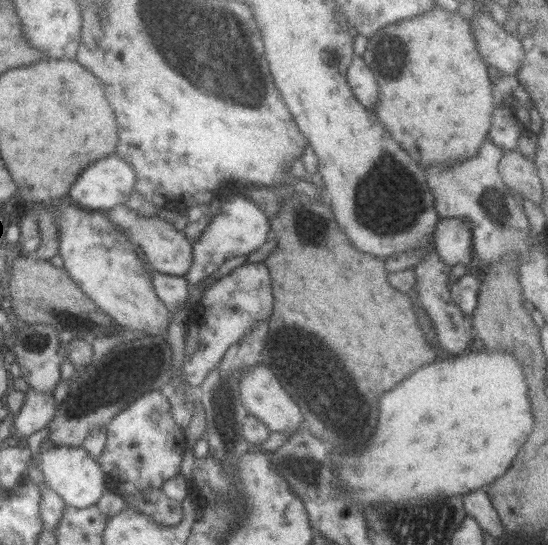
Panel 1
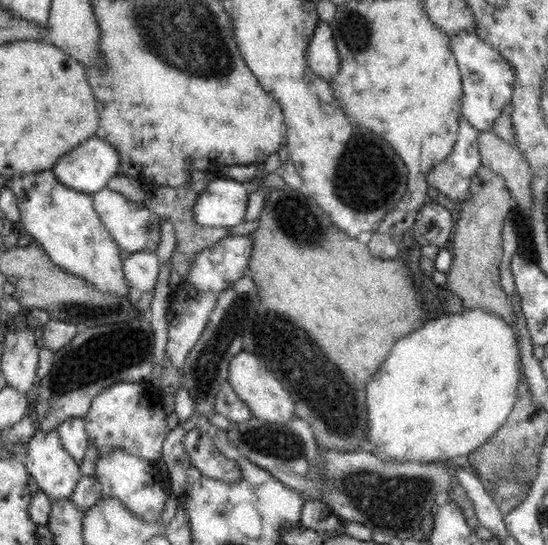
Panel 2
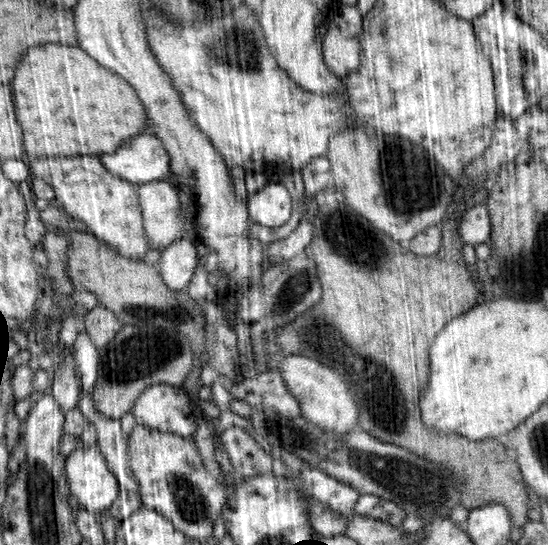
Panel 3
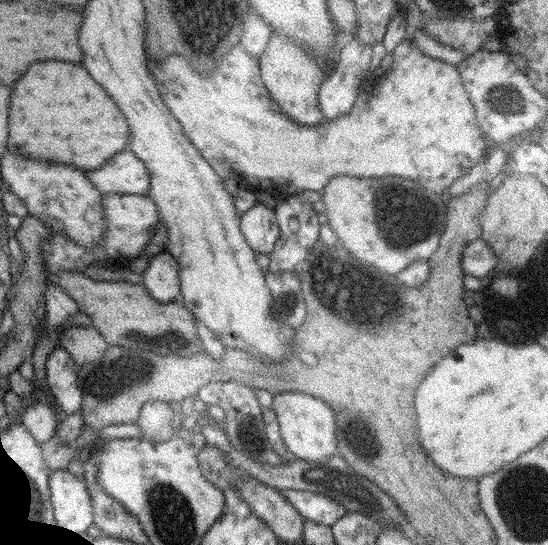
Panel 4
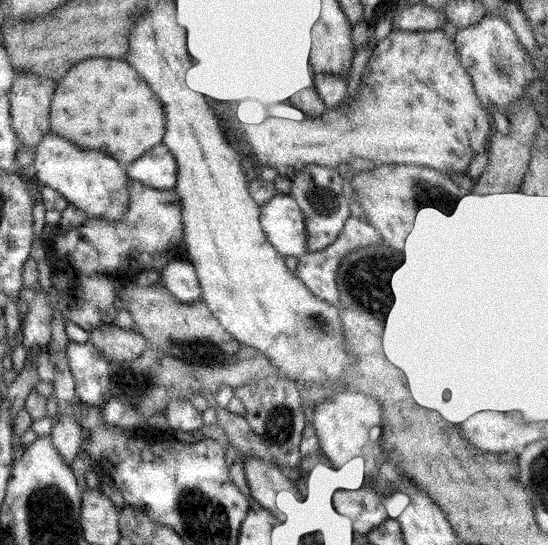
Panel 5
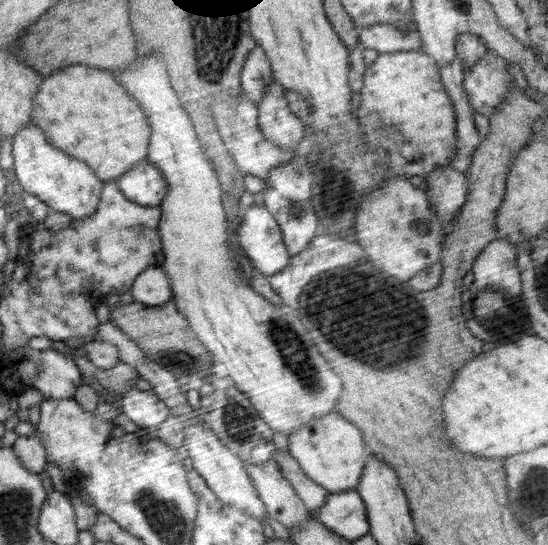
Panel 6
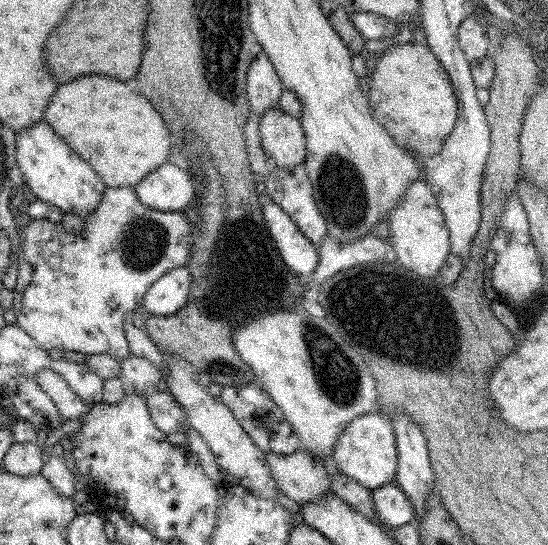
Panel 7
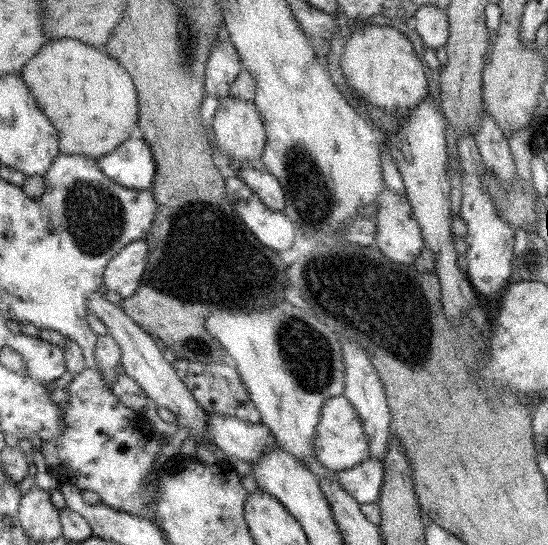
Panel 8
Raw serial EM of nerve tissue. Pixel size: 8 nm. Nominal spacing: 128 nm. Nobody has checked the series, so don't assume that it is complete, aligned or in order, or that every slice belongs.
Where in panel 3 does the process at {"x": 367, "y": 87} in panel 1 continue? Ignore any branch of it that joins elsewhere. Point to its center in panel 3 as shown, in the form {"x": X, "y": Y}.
{"x": 341, "y": 47}

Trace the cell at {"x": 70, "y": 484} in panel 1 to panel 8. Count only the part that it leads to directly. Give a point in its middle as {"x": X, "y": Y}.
{"x": 40, "y": 521}

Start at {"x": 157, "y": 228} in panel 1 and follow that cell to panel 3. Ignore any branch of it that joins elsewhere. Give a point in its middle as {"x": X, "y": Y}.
{"x": 164, "y": 219}

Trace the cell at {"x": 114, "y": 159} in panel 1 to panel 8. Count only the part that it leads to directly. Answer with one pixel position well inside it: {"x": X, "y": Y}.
{"x": 131, "y": 165}

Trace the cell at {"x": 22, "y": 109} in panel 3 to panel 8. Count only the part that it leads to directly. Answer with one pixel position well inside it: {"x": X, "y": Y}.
{"x": 95, "y": 105}

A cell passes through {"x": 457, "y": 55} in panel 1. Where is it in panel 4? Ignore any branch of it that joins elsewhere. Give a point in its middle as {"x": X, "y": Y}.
{"x": 411, "y": 117}

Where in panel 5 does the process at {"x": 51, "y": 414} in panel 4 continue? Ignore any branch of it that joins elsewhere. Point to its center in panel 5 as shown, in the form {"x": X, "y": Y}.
{"x": 66, "y": 436}

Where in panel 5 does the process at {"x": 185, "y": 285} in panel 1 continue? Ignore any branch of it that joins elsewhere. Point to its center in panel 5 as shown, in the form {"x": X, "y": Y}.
{"x": 179, "y": 279}

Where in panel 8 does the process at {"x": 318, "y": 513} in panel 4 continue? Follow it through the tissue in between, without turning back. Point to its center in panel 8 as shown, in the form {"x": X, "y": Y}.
{"x": 363, "y": 483}

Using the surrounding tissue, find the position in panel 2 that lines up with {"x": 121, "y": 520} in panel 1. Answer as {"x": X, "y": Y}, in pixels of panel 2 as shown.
{"x": 104, "y": 500}

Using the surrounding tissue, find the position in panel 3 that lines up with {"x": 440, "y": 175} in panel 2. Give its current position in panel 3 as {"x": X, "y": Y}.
{"x": 477, "y": 170}

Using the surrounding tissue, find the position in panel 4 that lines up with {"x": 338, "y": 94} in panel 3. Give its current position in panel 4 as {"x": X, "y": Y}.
{"x": 341, "y": 130}

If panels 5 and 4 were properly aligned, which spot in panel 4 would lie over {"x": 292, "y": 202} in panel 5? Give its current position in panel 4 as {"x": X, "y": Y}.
{"x": 272, "y": 214}

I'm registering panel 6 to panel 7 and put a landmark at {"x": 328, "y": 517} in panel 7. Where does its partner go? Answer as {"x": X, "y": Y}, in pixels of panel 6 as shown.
{"x": 294, "y": 522}

